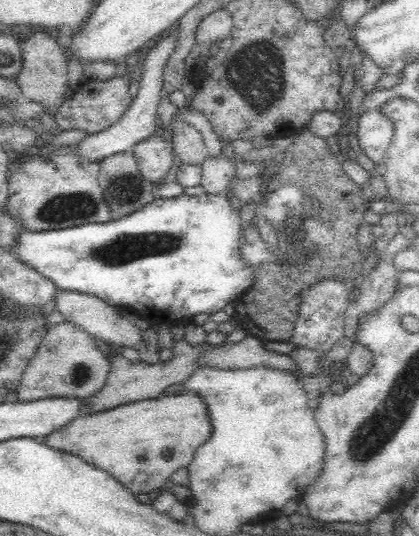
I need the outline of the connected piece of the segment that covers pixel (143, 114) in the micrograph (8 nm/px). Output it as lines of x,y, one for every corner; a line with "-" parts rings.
173,28
170,32
166,33
165,39
157,47
149,51
144,64
145,71
143,71
142,87
136,93
128,111
116,123
113,123
113,126
107,127
104,131
83,136
81,141
78,141
72,149
72,157
74,159
86,161
87,163
99,163
105,157
115,153
130,151
137,143
141,143
149,139
149,137
161,133
157,114
159,93
161,93
163,83
161,69
163,69
165,61
169,59
169,53
175,47
175,37
176,34

